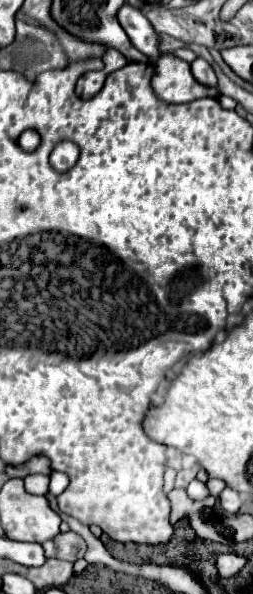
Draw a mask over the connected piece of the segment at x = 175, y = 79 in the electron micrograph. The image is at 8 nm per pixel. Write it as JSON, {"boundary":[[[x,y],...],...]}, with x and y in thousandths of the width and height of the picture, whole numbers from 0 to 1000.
{"boundary":[[[644,89],[628,93],[621,103],[605,103],[605,130],[597,130],[597,146],[613,153],[613,160],[652,170],[652,173],[755,173],[802,163],[866,163],[866,150],[858,146],[818,146],[794,143],[763,123],[755,123],[755,109],[708,96],[692,96],[684,89]]]}

